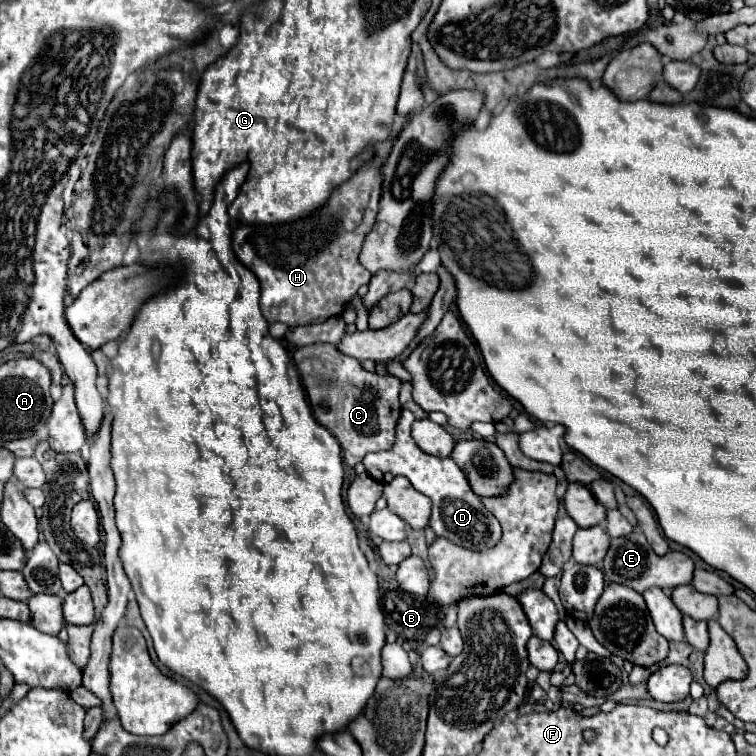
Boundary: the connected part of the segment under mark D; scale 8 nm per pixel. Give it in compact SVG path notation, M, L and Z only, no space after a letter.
M409 410L401 412L393 448L383 450L383 452L373 452L363 458L367 474L373 476L375 480L379 480L381 484L387 484L393 476L405 476L417 492L429 496L433 502L429 526L435 530L437 536L443 536L469 550L485 550L485 548L495 546L501 538L501 526L499 526L497 518L483 508L481 498L475 496L475 492L467 484L465 474L451 458L429 456L415 446L415 442L411 438L413 420L415 418Z

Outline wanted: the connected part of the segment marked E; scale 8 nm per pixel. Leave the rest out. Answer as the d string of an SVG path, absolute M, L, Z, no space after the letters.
M633 530L629 536L621 536L621 538L611 540L609 552L603 560L603 570L611 582L629 586L637 592L645 592L653 586L667 590L667 588L677 588L681 584L691 584L695 564L683 552L667 552L665 556L657 556L653 552L653 548L647 544L645 536L639 530Z

